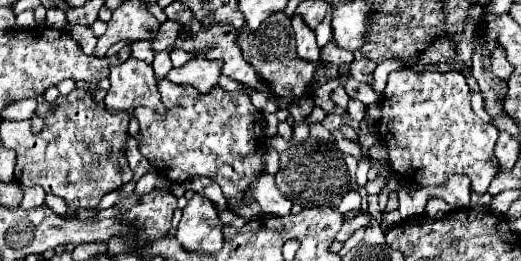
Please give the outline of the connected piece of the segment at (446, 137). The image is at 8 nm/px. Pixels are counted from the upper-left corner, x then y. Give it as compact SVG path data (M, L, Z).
M413 69L389 73L389 81L381 99L381 119L377 123L377 129L383 145L387 145L389 165L399 177L439 179L439 183L445 183L455 173L465 173L471 179L471 189L475 193L485 193L489 183L497 175L493 147L499 131L495 125L479 119L471 109L469 85L465 83L465 77L461 73L417 73Z

